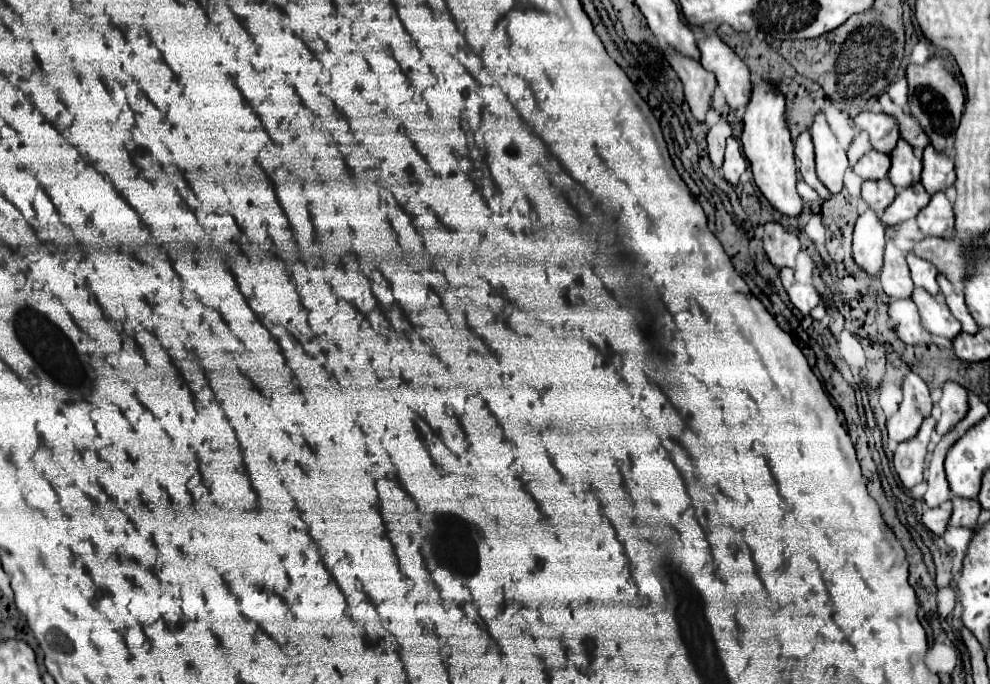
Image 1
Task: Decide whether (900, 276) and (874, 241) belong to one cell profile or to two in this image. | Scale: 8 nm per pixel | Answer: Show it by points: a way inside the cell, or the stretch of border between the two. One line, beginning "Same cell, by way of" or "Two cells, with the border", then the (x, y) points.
Two cells, with the border (879, 276), (883, 267), (885, 244), (887, 242)

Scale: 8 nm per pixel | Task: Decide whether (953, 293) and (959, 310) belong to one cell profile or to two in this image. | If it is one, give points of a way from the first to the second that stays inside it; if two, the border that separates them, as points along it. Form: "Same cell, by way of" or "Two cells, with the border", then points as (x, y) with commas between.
Same cell, by way of (956, 302)

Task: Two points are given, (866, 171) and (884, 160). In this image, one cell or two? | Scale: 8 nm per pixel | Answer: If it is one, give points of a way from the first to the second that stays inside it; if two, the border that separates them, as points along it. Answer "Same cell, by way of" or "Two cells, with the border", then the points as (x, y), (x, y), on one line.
Same cell, by way of (875, 164)

